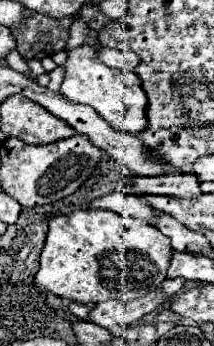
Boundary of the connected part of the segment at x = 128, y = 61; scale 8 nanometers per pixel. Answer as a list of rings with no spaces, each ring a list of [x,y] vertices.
[[[100,48],[98,56],[104,64],[118,70],[134,70],[140,64],[140,58],[134,52],[122,52],[116,48]]]

